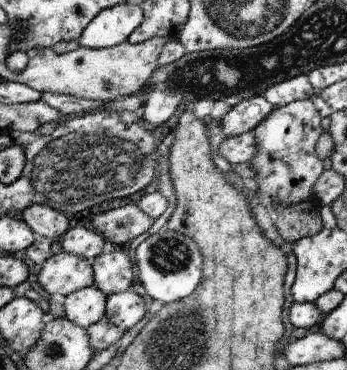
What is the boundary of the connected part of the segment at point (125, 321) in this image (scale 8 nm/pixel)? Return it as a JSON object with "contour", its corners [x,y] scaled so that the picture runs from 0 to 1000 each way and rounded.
{"contour":[[[392,789],[329,792],[311,803],[303,854],[311,868],[357,895],[378,886],[415,854],[415,805]]]}

